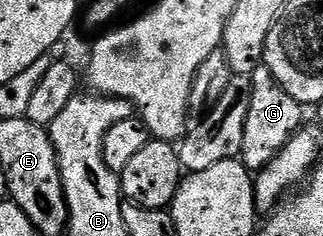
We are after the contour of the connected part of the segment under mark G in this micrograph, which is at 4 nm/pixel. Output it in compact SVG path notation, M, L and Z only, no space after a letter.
M262 64L252 72L252 90L250 91L250 115L246 115L246 135L242 135L242 151L239 160L243 161L249 171L265 169L305 124L305 106L301 105L290 91L278 79L274 79L274 71Z

